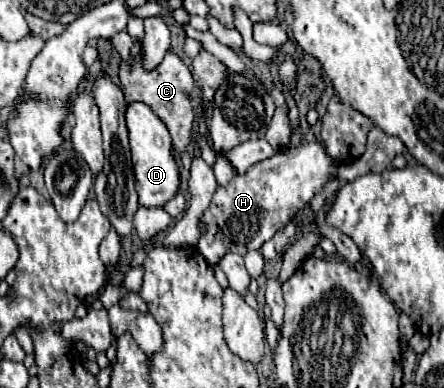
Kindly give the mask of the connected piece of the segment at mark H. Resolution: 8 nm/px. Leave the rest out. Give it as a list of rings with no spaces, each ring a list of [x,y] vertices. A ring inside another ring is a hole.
[[[303,143],[253,165],[245,175],[237,175],[227,187],[217,187],[209,209],[201,217],[207,231],[201,235],[197,249],[209,265],[217,265],[227,251],[245,255],[251,249],[261,249],[261,245],[283,229],[313,195],[323,191],[329,179],[337,177],[337,171],[339,165],[327,157],[321,143]]]

